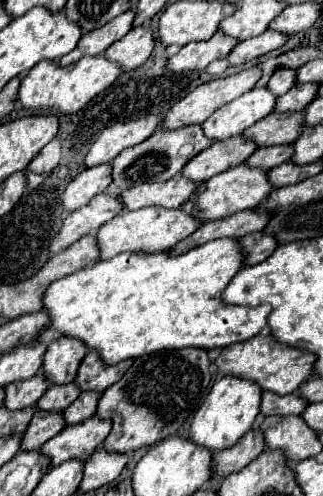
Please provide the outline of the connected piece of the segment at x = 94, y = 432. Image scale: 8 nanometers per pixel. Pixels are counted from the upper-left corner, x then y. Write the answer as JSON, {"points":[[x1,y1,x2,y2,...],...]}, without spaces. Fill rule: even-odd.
{"points":[[94,415,78,425,60,431,56,437,42,445,42,453,50,457,52,467,74,457,86,461,98,449,98,445,102,445,110,429,112,429,110,419,100,419,98,415]]}

